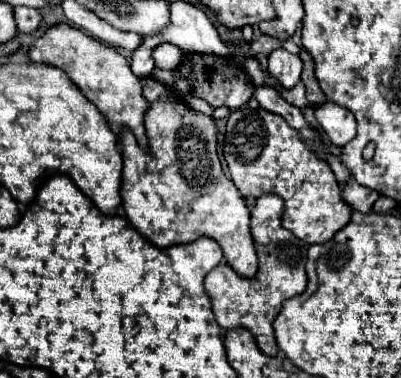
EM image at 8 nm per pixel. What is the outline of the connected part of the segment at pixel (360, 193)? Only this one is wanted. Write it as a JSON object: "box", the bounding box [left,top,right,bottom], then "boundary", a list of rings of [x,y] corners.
{"box":[343,180,379,212],"boundary":[[[351,180],[349,184],[343,186],[343,194],[345,194],[343,200],[359,212],[369,212],[373,202],[379,198],[379,194],[375,190],[369,190],[367,186],[357,184],[355,180]]]}

